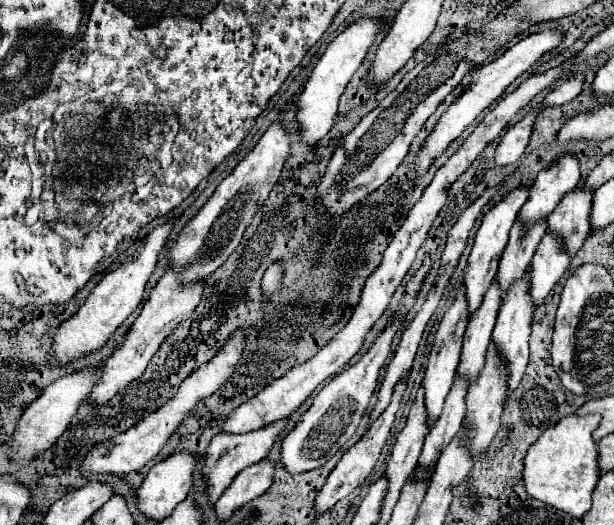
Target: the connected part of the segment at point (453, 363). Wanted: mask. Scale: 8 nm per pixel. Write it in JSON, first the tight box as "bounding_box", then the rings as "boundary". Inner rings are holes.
{"bounding_box":[424,283,468,423],"boundary":[[[462,283],[458,293],[456,293],[454,305],[444,313],[444,317],[438,325],[438,331],[436,331],[434,343],[432,343],[432,351],[430,351],[430,357],[428,357],[424,389],[426,389],[426,411],[428,411],[430,423],[434,423],[438,413],[442,411],[446,393],[450,391],[450,381],[454,381],[454,375],[456,375],[456,369],[458,369],[458,363],[460,363],[460,349],[462,349],[466,325],[468,325],[468,303],[466,303],[466,287]]]}

